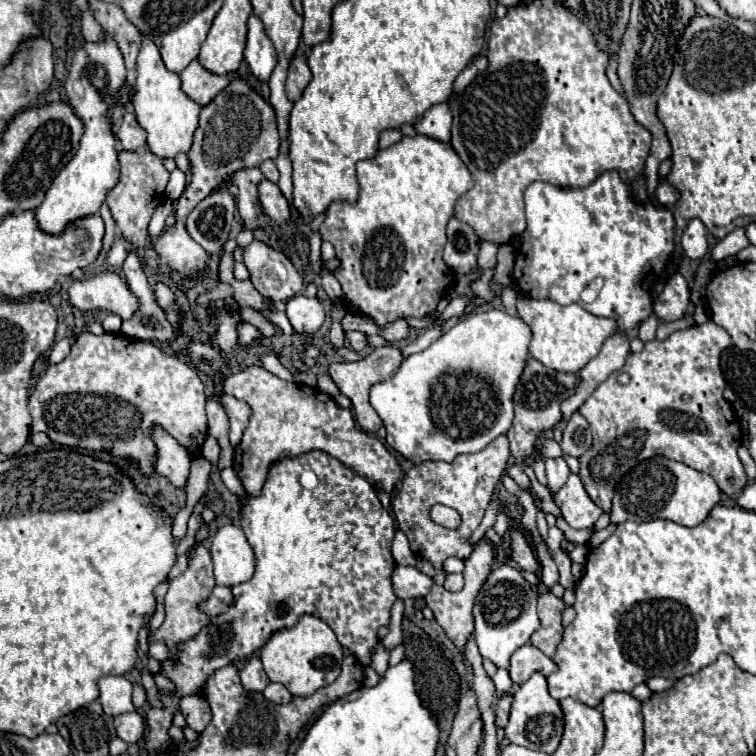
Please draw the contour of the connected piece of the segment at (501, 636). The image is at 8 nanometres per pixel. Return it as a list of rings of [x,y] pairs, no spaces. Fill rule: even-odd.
[[[498,565],[490,571],[488,579],[484,581],[480,593],[476,595],[474,601],[474,633],[476,633],[476,643],[484,659],[490,659],[496,667],[508,669],[512,653],[526,645],[532,637],[532,633],[540,627],[540,619],[536,613],[536,601],[538,601],[538,591],[534,585],[530,585],[520,569],[510,567],[510,565]]]

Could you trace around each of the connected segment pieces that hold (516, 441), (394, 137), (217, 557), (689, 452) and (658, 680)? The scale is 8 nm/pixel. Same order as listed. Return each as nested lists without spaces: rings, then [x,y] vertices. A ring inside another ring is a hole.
[[[532,357],[528,359],[528,365],[520,377],[520,383],[518,383],[518,389],[514,395],[516,417],[514,417],[514,423],[508,431],[508,439],[510,439],[510,451],[512,451],[514,461],[532,479],[534,479],[534,471],[530,469],[530,465],[526,465],[526,459],[530,457],[536,439],[544,431],[552,429],[556,423],[562,421],[560,403],[566,401],[568,397],[572,397],[572,393],[576,389],[576,381],[580,381],[580,377],[576,377],[576,373],[560,373],[560,371],[554,371],[554,369],[542,365],[540,361],[532,359]]]
[[[386,129],[386,131],[382,131],[380,137],[378,137],[378,147],[380,147],[380,149],[386,149],[386,147],[390,147],[392,143],[400,141],[400,139],[402,139],[402,133],[400,133],[398,129]]]
[[[236,525],[220,527],[212,539],[210,553],[214,561],[216,585],[234,587],[252,577],[256,557],[240,527]]]
[[[708,321],[704,325],[692,325],[686,331],[676,331],[664,341],[660,339],[648,341],[640,353],[630,353],[624,367],[612,373],[612,377],[608,377],[604,383],[600,383],[598,389],[592,393],[592,397],[584,401],[584,405],[578,411],[588,421],[594,443],[580,457],[580,481],[584,481],[586,493],[598,507],[602,507],[608,513],[616,483],[640,461],[650,459],[654,455],[664,455],[696,471],[712,475],[718,487],[728,497],[736,497],[742,491],[742,487],[746,487],[748,477],[736,453],[736,449],[742,443],[740,425],[736,421],[732,405],[722,397],[727,382],[724,381],[720,369],[720,353],[728,345],[730,345],[730,335],[714,321]],[[620,373],[630,375],[630,381],[626,385],[618,383]],[[684,393],[690,395],[690,403],[684,403],[680,399]]]
[[[652,677],[650,681],[648,681],[648,687],[652,689],[652,691],[656,691],[656,693],[660,693],[660,691],[664,691],[664,689],[670,689],[674,685],[674,679],[668,679],[668,677]]]

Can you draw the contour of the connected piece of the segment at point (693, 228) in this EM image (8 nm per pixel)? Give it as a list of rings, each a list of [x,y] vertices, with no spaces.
[[[692,219],[682,235],[682,249],[692,259],[702,259],[708,251],[708,239],[706,239],[706,227],[700,219]]]

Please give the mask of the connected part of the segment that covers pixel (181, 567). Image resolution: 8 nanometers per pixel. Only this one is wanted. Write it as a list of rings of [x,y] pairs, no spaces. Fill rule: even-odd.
[[[187,553],[180,555],[177,558],[177,562],[172,567],[170,573],[168,574],[168,580],[173,580],[179,575],[181,575],[188,567],[190,561],[190,557],[187,555]]]

